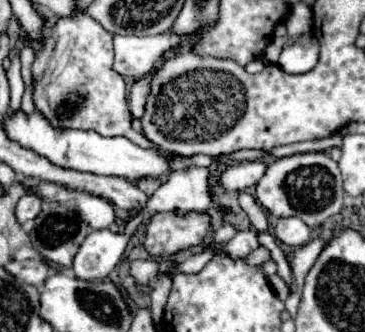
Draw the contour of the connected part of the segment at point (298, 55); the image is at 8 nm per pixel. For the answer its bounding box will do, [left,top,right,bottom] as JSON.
[279,35,319,75]

